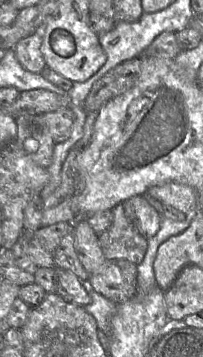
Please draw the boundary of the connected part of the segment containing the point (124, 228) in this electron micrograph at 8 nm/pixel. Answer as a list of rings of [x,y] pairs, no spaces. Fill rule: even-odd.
[[[122,204],[117,205],[111,211],[113,221],[110,228],[98,235],[105,258],[140,264],[147,251],[148,238],[143,236],[127,218]]]

